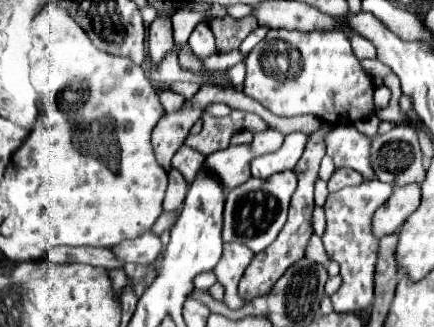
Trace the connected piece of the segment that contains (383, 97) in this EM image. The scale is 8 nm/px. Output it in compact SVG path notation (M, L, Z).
M382 85L379 88L376 88L374 91L374 104L378 109L383 109L388 105L390 100L391 93L390 90Z

